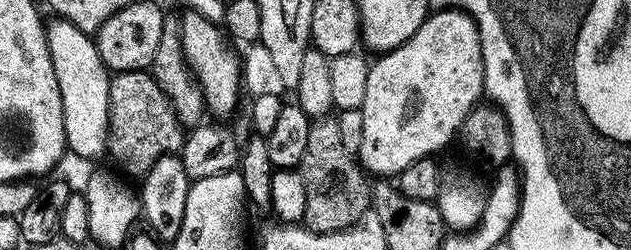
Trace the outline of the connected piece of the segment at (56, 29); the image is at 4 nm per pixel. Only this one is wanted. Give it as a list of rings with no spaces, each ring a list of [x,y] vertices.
[[[63,19],[49,20],[46,25],[50,59],[54,63],[54,75],[58,79],[58,91],[62,95],[64,116],[64,143],[80,157],[104,157],[108,148],[108,109],[110,108],[110,70],[102,63],[95,40],[83,33],[74,23]]]

